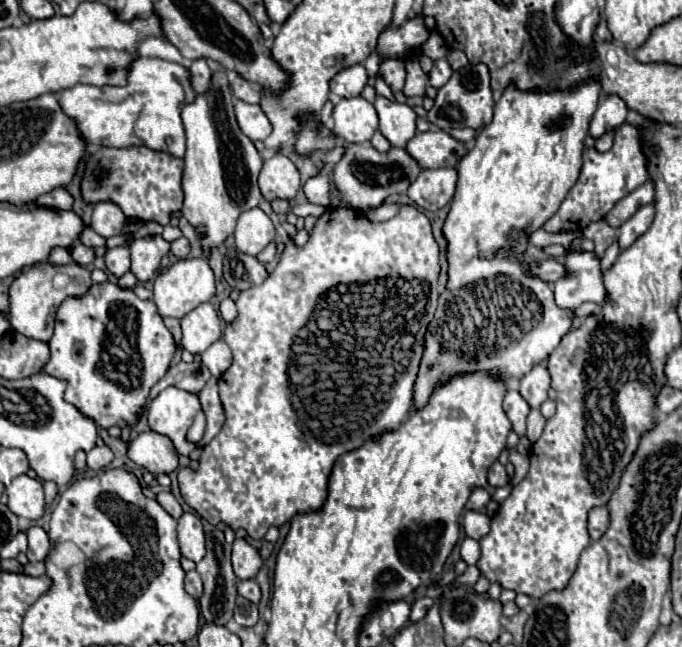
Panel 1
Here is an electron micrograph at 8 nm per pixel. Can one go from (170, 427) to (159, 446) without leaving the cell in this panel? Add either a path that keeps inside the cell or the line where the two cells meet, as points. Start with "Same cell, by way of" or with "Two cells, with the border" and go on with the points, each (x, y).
Two cells, with the border (150, 430), (168, 437), (173, 442), (179, 456)

